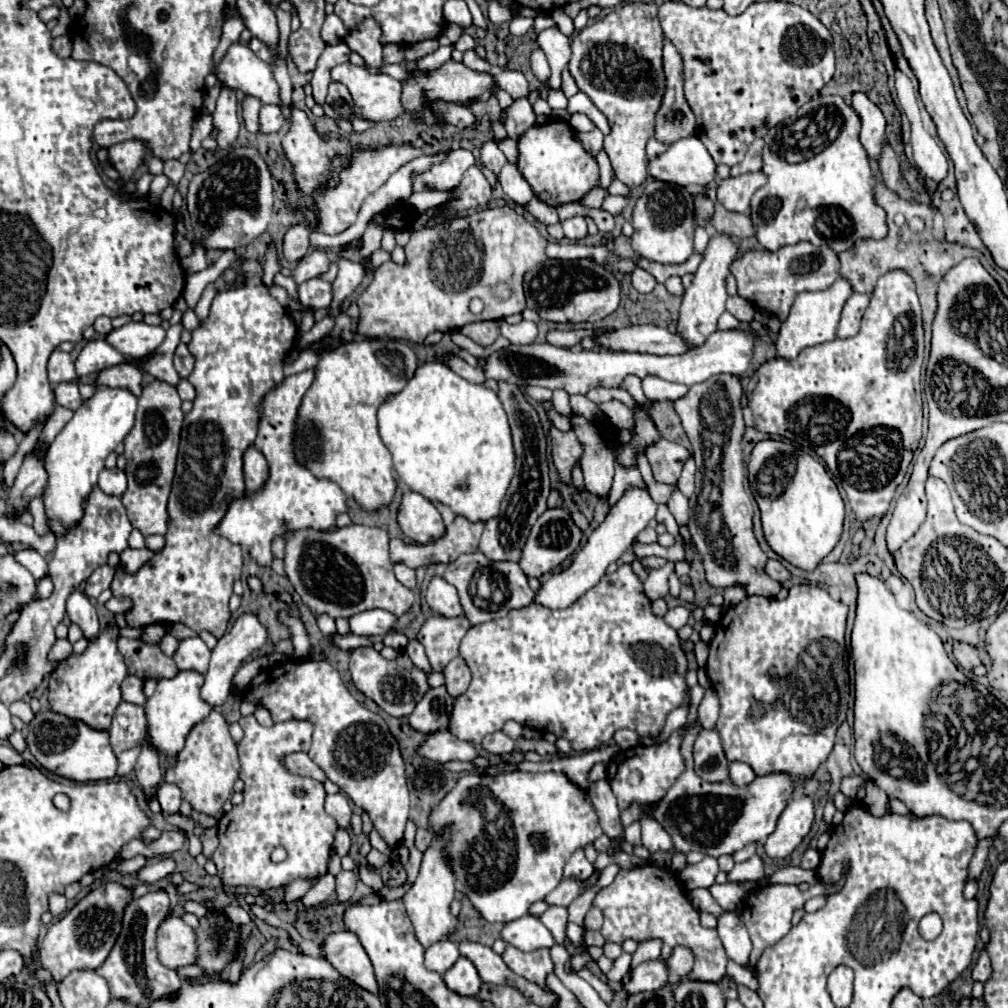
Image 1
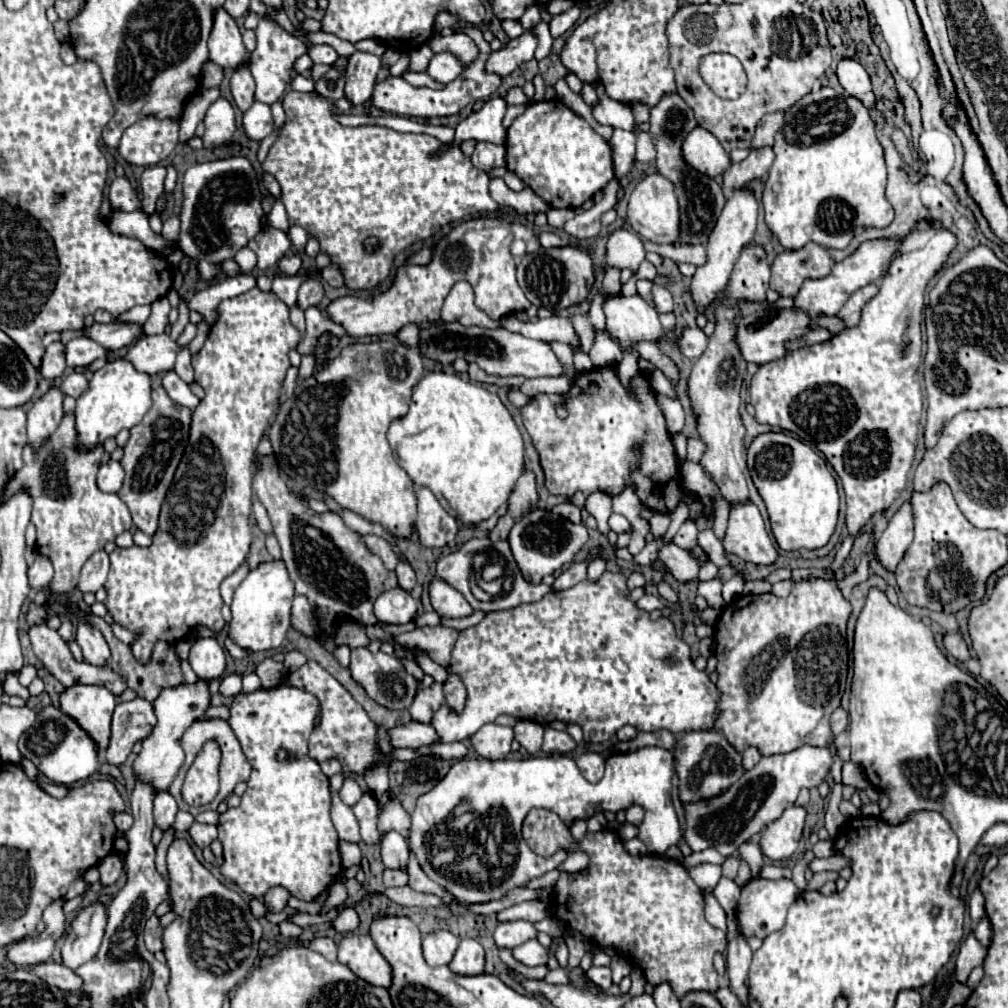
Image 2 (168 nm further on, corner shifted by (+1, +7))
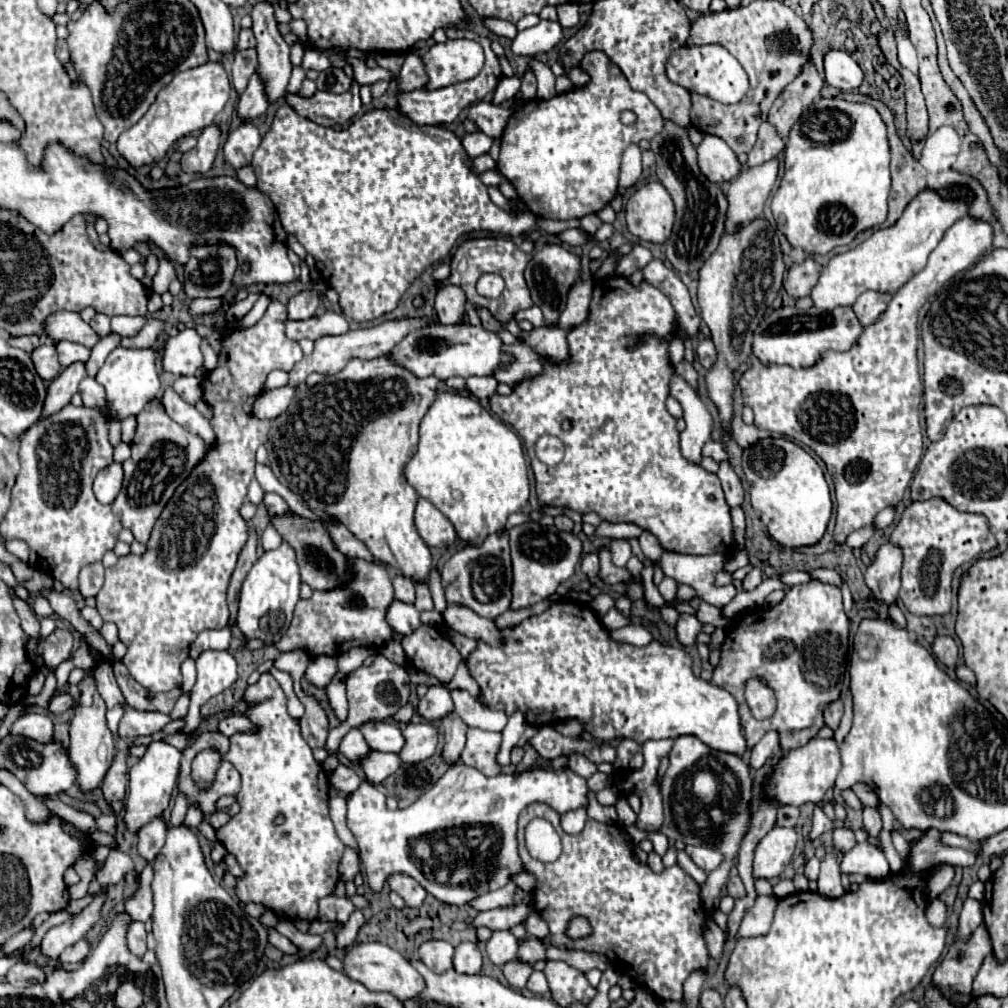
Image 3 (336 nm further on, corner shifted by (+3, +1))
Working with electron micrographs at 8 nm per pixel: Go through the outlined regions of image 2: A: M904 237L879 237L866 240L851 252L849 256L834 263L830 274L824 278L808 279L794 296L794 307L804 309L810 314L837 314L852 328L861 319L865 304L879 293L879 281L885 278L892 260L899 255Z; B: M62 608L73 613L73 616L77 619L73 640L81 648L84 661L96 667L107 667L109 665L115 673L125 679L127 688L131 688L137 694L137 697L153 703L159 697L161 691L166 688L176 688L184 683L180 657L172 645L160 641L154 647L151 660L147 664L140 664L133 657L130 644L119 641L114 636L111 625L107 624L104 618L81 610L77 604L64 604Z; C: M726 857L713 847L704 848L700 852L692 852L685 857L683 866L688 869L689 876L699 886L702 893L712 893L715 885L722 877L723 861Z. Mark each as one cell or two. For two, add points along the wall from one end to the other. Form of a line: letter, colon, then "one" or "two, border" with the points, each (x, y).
A: two, border (877, 284), (871, 282), (863, 287), (859, 287), (846, 300), (838, 310), (838, 313)
B: two, border (76, 624), (78, 622), (88, 622), (100, 632), (110, 652), (108, 664)
C: two, border (719, 865), (703, 862), (687, 868)

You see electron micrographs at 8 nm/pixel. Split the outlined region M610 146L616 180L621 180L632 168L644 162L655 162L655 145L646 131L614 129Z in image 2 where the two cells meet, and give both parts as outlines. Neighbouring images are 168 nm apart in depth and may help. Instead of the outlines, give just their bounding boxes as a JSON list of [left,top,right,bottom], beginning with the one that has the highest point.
[[610,128,636,180],[636,131,655,165]]

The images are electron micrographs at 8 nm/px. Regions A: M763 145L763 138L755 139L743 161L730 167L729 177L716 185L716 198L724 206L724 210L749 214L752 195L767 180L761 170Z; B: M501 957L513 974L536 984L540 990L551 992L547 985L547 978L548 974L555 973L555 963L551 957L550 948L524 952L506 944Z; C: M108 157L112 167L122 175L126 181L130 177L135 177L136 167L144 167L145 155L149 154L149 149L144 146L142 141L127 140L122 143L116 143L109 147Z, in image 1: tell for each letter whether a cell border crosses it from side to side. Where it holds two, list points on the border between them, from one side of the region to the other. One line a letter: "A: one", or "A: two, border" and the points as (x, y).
A: two, border (761, 170), (744, 172), (729, 177)
B: one
C: one

